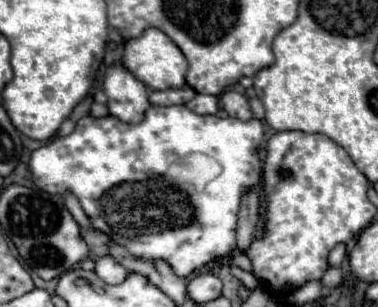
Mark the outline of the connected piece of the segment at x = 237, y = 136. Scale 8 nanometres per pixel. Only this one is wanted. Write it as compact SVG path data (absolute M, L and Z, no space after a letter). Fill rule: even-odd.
M184 104L150 106L144 120L138 124L122 122L116 116L84 116L78 120L70 136L54 138L42 148L34 150L28 166L32 172L32 182L40 190L58 196L64 196L66 192L74 194L90 220L104 220L94 222L94 226L110 236L116 244L124 246L130 254L146 260L166 260L174 274L186 278L196 268L202 268L216 258L230 256L236 250L236 224L242 194L262 186L262 160L258 154L262 140L264 126L256 118L242 122L230 116L200 116L188 110ZM188 154L206 154L214 158L222 166L222 174L206 184L204 190L196 190L194 184L180 178L168 178L168 166L184 162Z

